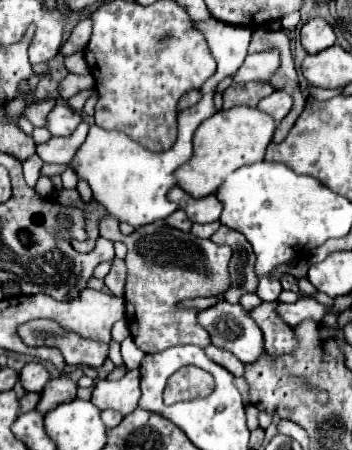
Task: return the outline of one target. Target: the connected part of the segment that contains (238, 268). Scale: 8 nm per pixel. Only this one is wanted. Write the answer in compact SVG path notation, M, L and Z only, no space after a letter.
M221 226L211 240L215 244L229 244L233 250L231 262L229 262L229 274L231 274L231 284L227 288L227 292L223 294L223 298L227 302L239 302L239 298L245 292L255 292L257 288L257 276L253 272L253 264L255 264L255 254L251 244L235 230Z

